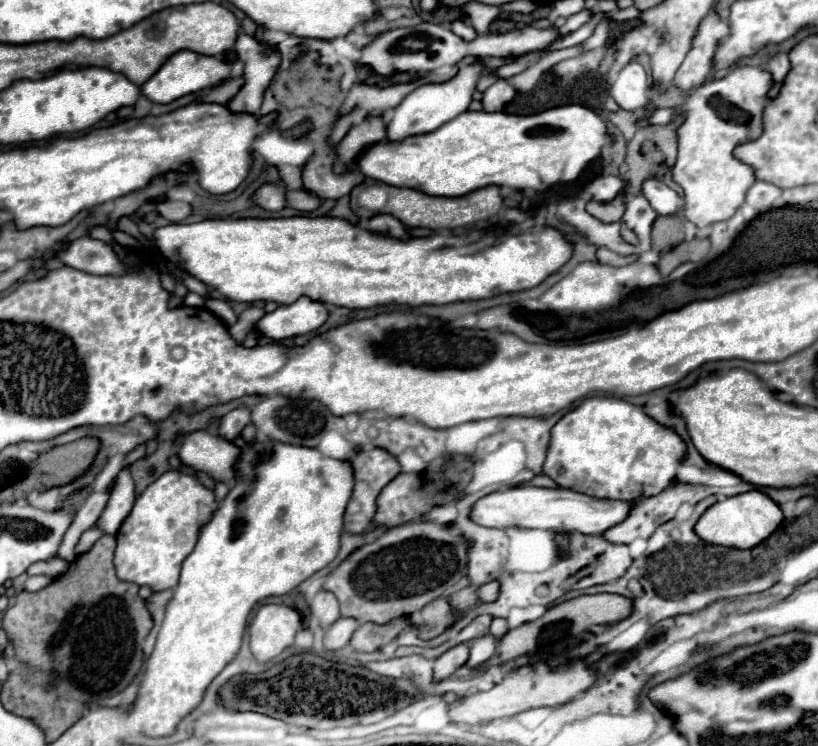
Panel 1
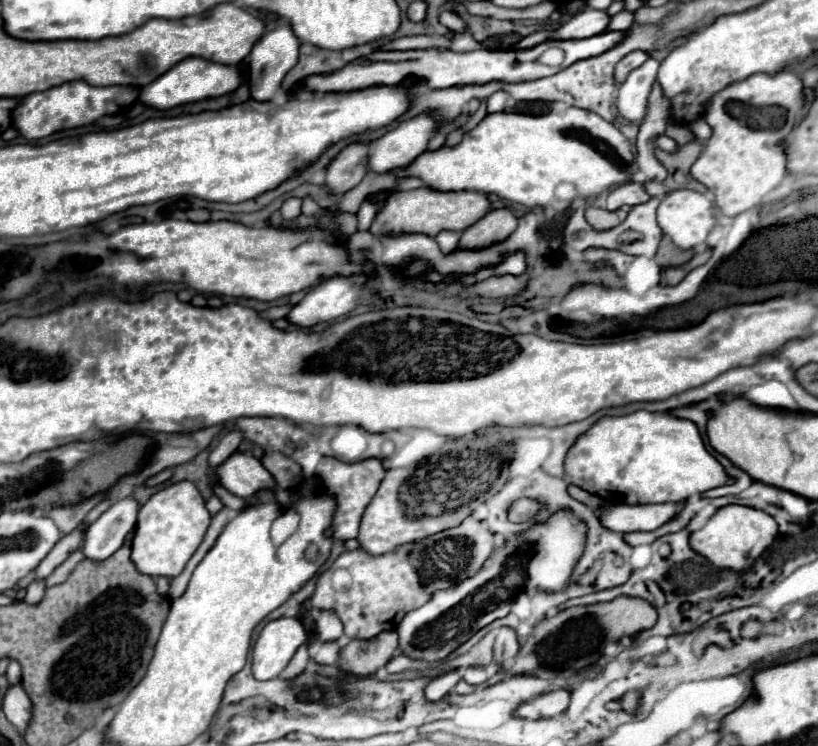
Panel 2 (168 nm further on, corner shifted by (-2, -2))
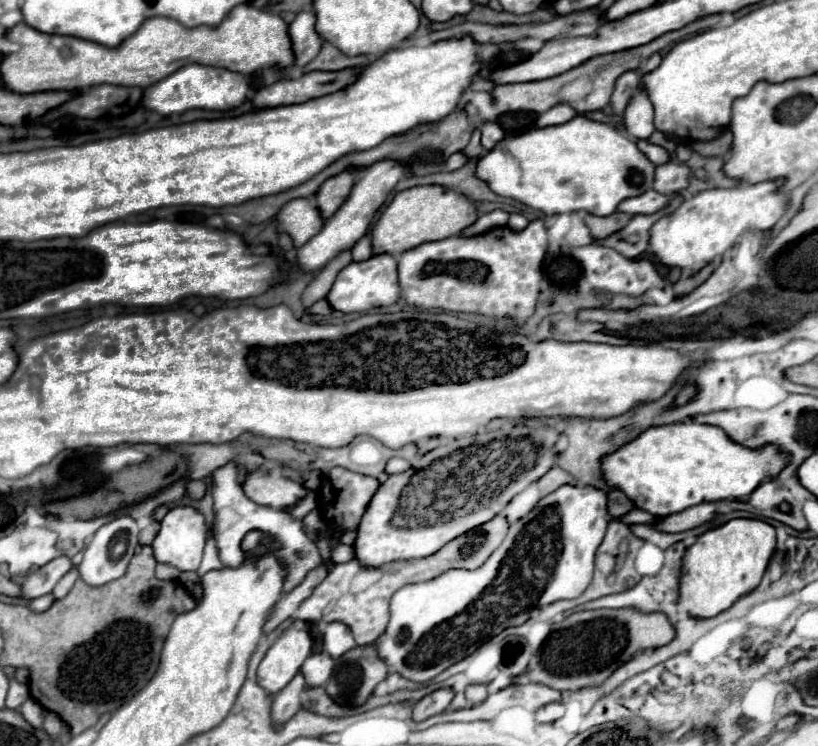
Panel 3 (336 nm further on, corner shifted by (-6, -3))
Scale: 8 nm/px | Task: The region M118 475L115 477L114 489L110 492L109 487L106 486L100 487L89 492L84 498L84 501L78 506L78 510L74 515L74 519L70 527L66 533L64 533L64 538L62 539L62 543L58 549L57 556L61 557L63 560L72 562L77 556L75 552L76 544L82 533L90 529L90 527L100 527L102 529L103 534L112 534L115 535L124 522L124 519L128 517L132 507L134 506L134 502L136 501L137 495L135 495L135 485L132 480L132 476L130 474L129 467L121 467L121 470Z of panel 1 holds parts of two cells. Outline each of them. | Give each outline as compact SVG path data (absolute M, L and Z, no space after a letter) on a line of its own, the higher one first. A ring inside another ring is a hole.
M121 467L117 474L108 505L97 522L97 527L102 529L103 534L115 535L118 532L122 522L130 514L137 498L129 467Z
M106 486L100 487L89 492L84 498L84 501L78 506L78 510L74 515L74 519L66 533L64 533L64 538L58 549L57 556L61 557L63 560L72 562L77 556L75 552L76 544L82 533L97 525L98 519L106 505L108 505L108 500L110 500L110 489Z

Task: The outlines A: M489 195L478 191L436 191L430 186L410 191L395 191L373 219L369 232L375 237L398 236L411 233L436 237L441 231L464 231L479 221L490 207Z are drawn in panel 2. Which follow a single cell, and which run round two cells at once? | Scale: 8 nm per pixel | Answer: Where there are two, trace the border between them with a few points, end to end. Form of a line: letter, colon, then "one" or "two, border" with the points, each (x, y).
A: one

